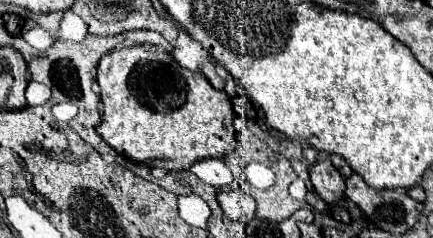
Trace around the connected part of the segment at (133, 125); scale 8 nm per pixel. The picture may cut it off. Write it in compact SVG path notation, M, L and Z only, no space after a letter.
M136 44L136 46L130 46L130 48L110 50L100 58L96 82L102 88L100 98L104 102L104 114L102 114L102 124L98 126L98 134L114 150L118 150L124 156L130 156L130 160L134 160L134 162L150 162L150 160L164 160L166 158L166 160L176 160L176 164L180 164L180 168L190 168L194 162L198 162L202 158L224 158L228 152L232 152L236 148L234 108L232 108L232 102L230 102L230 96L224 90L214 88L204 74L188 72L186 68L180 66L178 74L186 80L186 102L180 108L174 108L174 110L168 110L168 112L156 112L156 110L152 112L150 108L142 106L138 97L131 91L129 87L131 83L128 82L132 82L130 80L132 68L138 62L148 62L148 60L156 62L158 54L168 54L168 52L160 52L150 44Z

